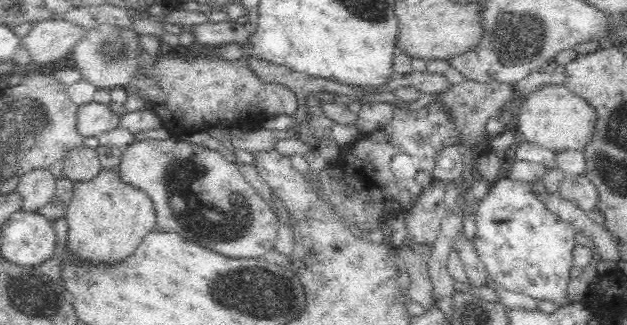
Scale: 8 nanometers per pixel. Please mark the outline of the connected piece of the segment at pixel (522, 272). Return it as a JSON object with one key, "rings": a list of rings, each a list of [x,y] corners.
{"rings":[[[501,177],[500,180],[490,183],[488,188],[486,195],[478,201],[475,235],[472,243],[486,266],[488,277],[496,285],[510,291],[517,291],[540,301],[552,301],[558,307],[568,305],[570,303],[568,283],[572,279],[572,267],[576,264],[573,260],[576,245],[574,228],[551,212],[536,193],[528,191],[520,183]]]}

